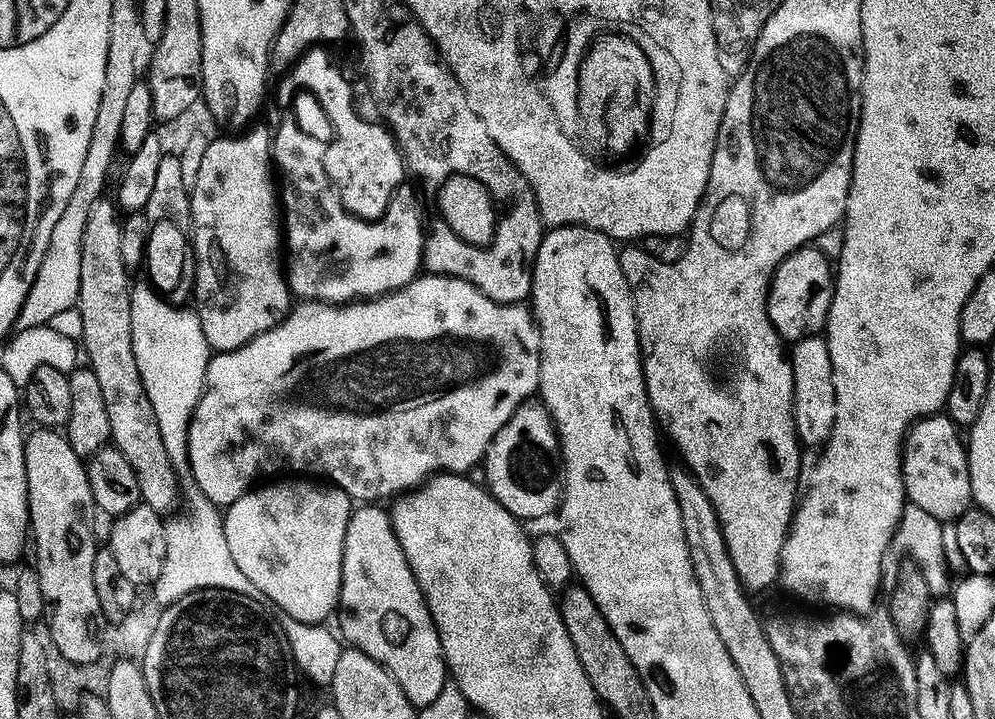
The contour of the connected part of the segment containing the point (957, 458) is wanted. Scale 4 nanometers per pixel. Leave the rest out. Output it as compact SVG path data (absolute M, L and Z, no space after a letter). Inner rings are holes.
M947 414L912 425L904 441L904 491L910 504L943 522L955 522L973 507L968 450L961 429ZM961 436L961 440L960 440Z

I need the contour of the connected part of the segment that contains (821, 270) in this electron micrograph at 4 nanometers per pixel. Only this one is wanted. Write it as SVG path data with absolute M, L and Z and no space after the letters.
M809 246L806 248L799 248L793 256L787 256L782 262L782 266L777 270L776 276L772 280L772 288L768 291L768 313L770 314L770 322L776 328L777 334L780 339L787 342L789 345L794 345L799 340L804 340L807 336L818 336L821 335L828 327L828 315L830 314L830 306L832 305L832 294L836 290L836 282L834 279L834 264L827 260L822 253L819 252L819 247Z

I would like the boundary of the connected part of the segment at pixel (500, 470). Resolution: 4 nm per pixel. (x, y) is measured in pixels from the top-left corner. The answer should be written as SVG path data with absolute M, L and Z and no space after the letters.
M529 402L522 405L516 412L515 418L506 422L502 430L498 430L494 442L488 447L488 455L482 465L482 472L488 475L486 484L496 501L521 522L544 520L551 512L553 515L559 509L564 495L560 437L557 436L556 428L552 425L552 418L543 403Z

